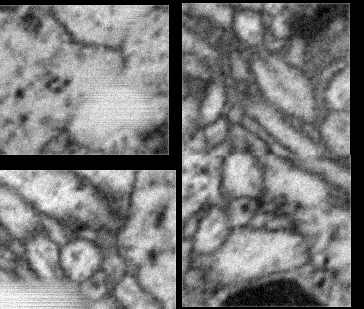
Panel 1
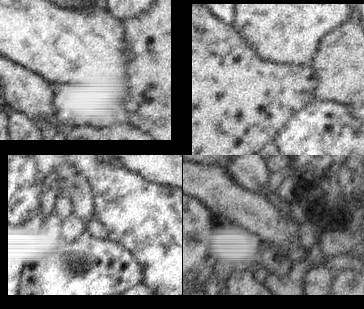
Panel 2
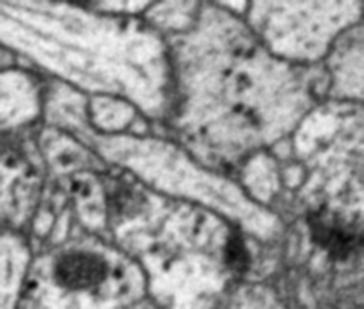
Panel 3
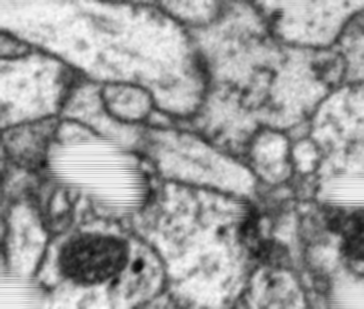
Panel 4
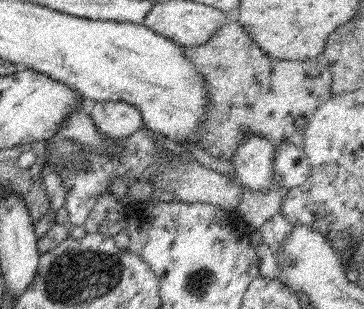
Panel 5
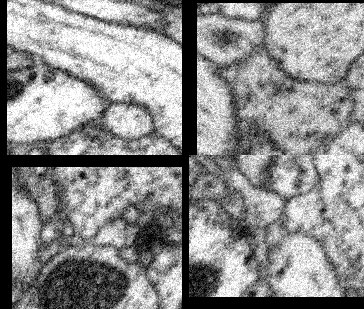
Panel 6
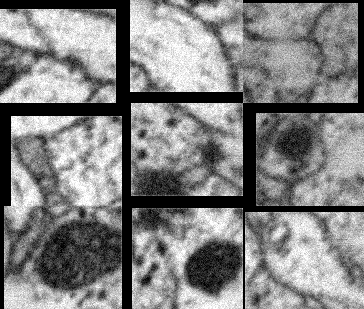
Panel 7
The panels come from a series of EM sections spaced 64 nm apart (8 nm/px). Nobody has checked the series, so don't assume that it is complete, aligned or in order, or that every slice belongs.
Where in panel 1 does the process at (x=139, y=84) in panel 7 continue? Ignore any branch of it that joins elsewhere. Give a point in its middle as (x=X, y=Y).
(x=81, y=260)

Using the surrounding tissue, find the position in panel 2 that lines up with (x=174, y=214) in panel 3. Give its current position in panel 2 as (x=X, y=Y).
(x=166, y=202)

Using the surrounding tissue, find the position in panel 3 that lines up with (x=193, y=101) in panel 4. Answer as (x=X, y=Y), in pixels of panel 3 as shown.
(x=180, y=114)

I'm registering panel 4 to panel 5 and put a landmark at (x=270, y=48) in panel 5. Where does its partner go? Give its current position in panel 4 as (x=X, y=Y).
(x=284, y=35)

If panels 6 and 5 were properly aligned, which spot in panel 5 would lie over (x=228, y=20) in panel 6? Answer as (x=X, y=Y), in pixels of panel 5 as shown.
(x=201, y=6)

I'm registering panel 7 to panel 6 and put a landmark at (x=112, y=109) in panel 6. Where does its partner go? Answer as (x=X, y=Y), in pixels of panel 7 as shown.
(x=93, y=94)

